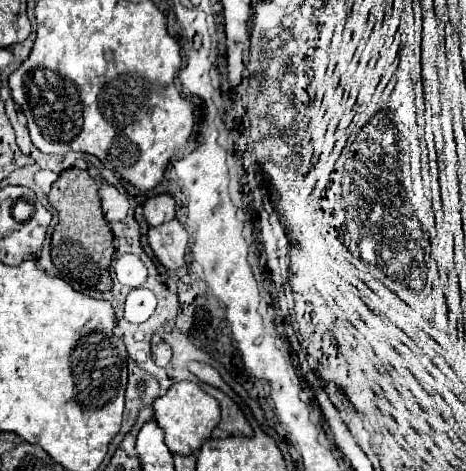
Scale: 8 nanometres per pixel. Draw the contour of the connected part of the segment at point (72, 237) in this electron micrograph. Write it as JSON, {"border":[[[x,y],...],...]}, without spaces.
{"border":[[[67,169],[53,183],[53,187],[49,191],[49,203],[59,213],[59,223],[57,223],[57,227],[53,231],[53,237],[51,237],[51,259],[53,259],[53,265],[61,271],[61,275],[65,275],[67,279],[79,283],[85,289],[103,291],[105,287],[113,287],[113,281],[111,281],[111,275],[109,275],[109,267],[111,267],[111,261],[113,261],[113,255],[115,255],[113,233],[111,233],[109,223],[105,221],[105,215],[101,211],[101,197],[99,197],[97,181],[87,171]]]}

